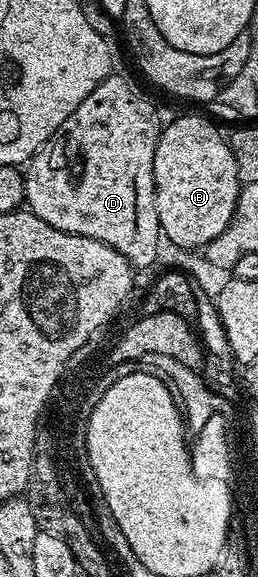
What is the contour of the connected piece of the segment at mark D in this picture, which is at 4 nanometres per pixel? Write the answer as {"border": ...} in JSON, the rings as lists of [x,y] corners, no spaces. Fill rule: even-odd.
{"border":[[[117,74],[108,75],[82,101],[79,109],[63,121],[52,139],[29,160],[24,172],[24,202],[28,210],[47,221],[47,225],[63,233],[103,241],[114,247],[134,268],[141,269],[156,261],[157,246],[163,243],[153,184],[153,162],[163,119],[157,116],[156,105],[143,92],[136,91]]]}

